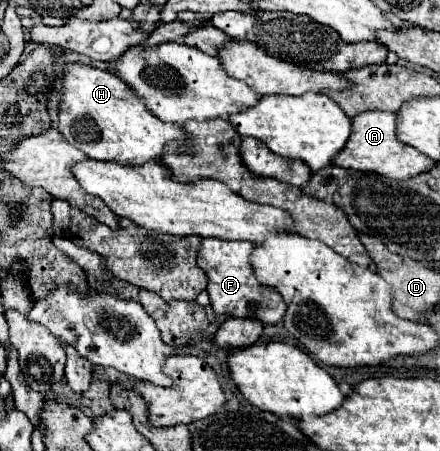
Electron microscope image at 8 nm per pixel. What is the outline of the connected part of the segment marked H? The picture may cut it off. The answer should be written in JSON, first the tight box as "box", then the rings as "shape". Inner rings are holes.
{"box":[58,63,194,167],"shape":[[[70,63],[64,67],[64,87],[60,91],[58,129],[66,141],[96,161],[118,161],[138,167],[144,163],[162,163],[164,147],[180,143],[178,153],[194,151],[194,137],[180,125],[170,125],[152,115],[142,97],[118,75],[94,67]]]}

